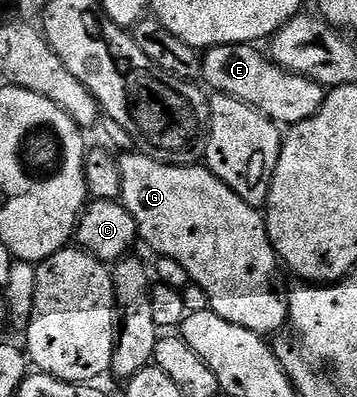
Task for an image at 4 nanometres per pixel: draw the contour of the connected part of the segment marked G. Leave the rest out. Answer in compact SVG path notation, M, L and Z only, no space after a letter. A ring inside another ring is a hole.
M133 151L133 153L128 153L125 157L121 156L119 158L120 170L122 171L122 191L120 192L120 201L125 205L125 207L130 211L130 215L134 215L136 220L136 232L138 234L139 240L141 242L145 241L150 248L153 249L153 254L169 257L170 259L178 259L178 263L182 263L182 267L186 267L186 275L188 276L189 282L193 285L197 285L202 288L206 293L206 297L209 299L208 308L212 310L213 313L222 315L222 319L226 319L226 323L234 323L238 327L246 327L246 331L254 331L255 333L261 335L269 335L268 333L276 333L281 328L282 330L287 326L288 323L288 299L285 290L282 288L280 290L280 269L282 270L282 262L279 257L276 256L274 247L270 243L270 235L268 234L268 222L266 220L265 214L261 212L257 206L246 203L237 195L234 191L230 191L230 187L226 187L226 183L222 183L220 180L213 175L213 173L206 167L201 167L199 164L194 165L165 165L163 161L156 161L152 157L148 156L146 153L141 153L139 151Z

